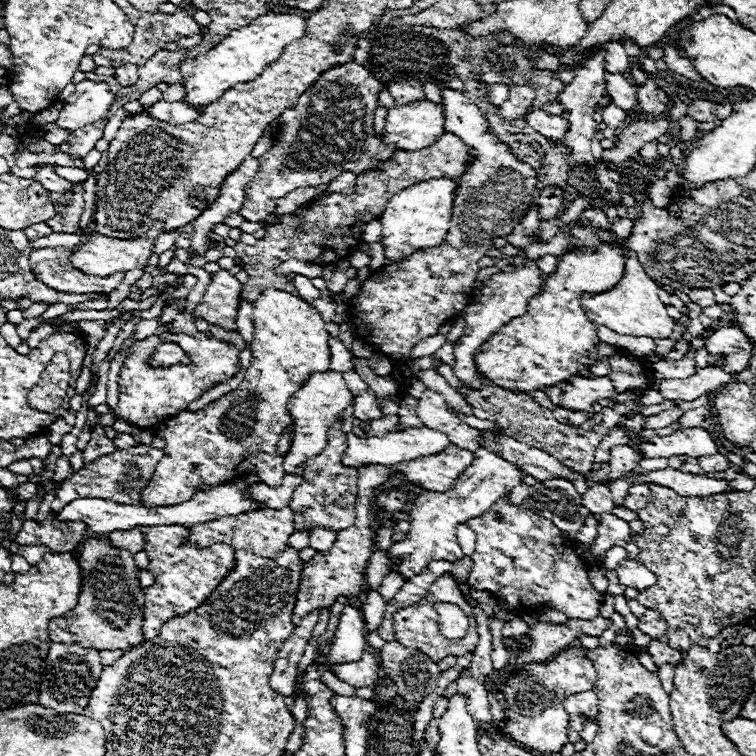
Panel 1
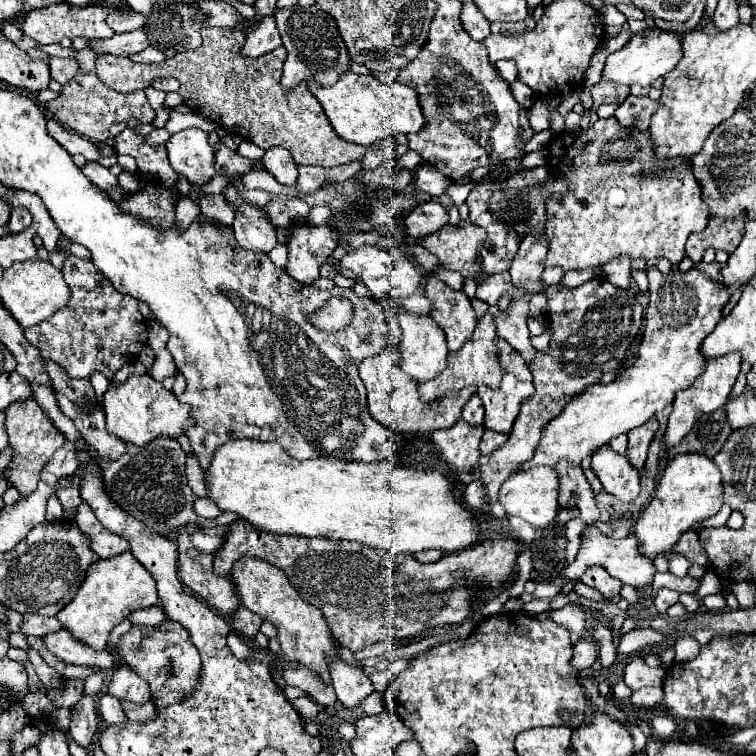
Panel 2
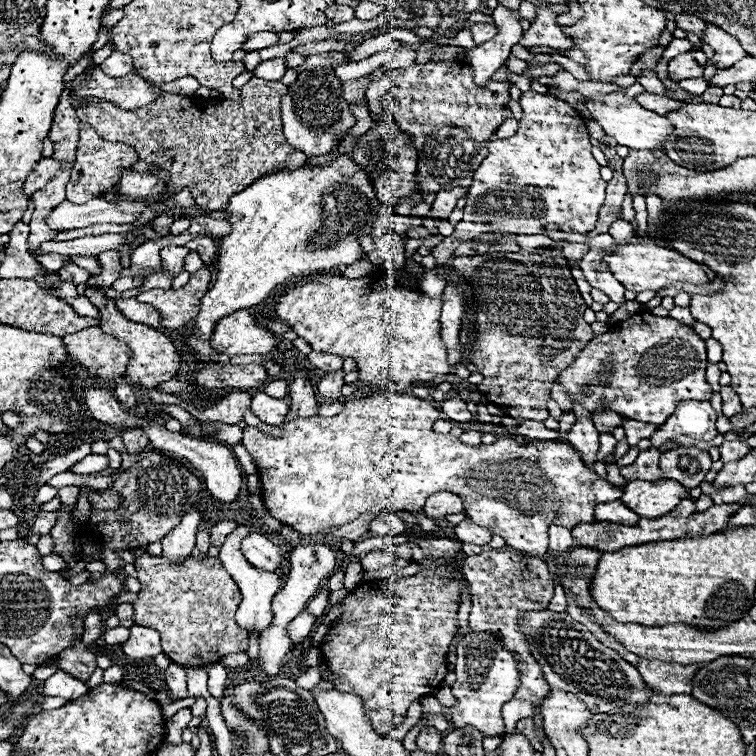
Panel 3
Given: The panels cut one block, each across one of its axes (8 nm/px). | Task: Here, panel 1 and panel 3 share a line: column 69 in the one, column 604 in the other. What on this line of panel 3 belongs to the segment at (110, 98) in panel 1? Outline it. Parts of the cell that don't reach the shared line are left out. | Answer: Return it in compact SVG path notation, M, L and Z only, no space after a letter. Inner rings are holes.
M624 92L588 98L586 108L592 112L592 118L600 122L600 126L608 136L616 138L618 144L628 146L632 150L664 150L668 136L672 134L672 124L668 122L666 116L642 108L636 100L626 98Z

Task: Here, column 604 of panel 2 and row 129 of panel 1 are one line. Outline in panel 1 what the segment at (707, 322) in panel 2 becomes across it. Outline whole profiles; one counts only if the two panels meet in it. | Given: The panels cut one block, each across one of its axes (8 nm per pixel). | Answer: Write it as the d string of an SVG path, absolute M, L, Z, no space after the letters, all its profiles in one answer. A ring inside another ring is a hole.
M424 100L388 110L384 142L400 150L422 150L432 146L444 132L442 108Z

